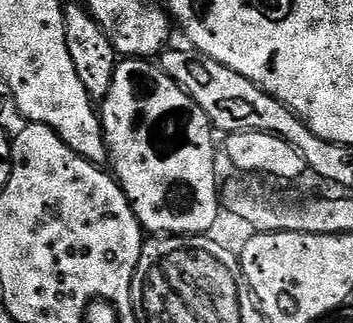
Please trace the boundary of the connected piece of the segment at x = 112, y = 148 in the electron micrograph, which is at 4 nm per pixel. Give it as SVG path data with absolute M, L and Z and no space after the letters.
M122 57L120 61L117 63L117 67L115 68L115 72L113 73L113 78L109 81L109 91L107 92L107 96L105 98L100 99L99 102L99 113L101 115L101 129L105 136L105 144L109 147L109 156L108 161L110 163L113 162L113 166L111 165L112 173L115 175L118 182L121 183L121 187L123 188L123 192L127 196L127 200L131 204L131 208L135 212L135 216L141 222L142 231L148 232L153 236L205 236L210 233L209 230L213 225L217 222L217 206L219 210L219 194L217 198L217 154L219 158L219 150L213 147L213 137L215 137L215 131L213 129L213 125L209 122L209 117L207 116L207 112L203 112L203 108L199 108L199 104L195 104L195 100L192 96L188 94L184 88L178 84L175 80L171 80L171 76L167 76L167 72L163 72L160 68L160 65L156 61L147 59L147 58L134 58L134 57Z

